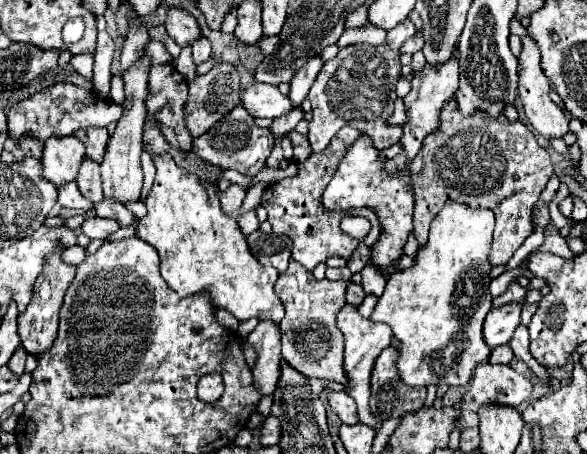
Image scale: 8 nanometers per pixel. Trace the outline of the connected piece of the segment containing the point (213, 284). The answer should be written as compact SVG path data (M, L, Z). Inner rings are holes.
M154 158L156 182L146 196L146 218L140 220L136 234L140 240L152 244L160 254L160 274L166 284L180 296L188 298L194 294L208 294L212 306L224 308L238 322L248 318L270 320L280 324L284 318L284 304L274 292L278 270L262 266L250 252L246 236L238 228L238 214L248 212L260 204L266 182L258 182L250 192L250 204L242 204L232 218L220 214L218 196L210 196L210 188L202 186L200 178L182 170L172 158Z

